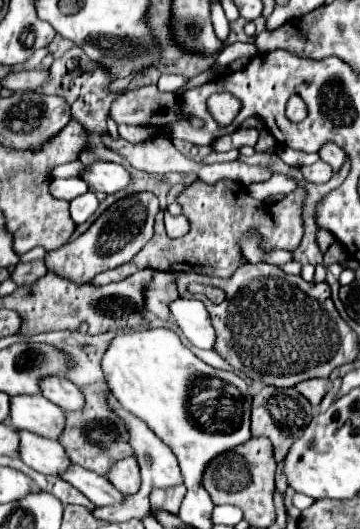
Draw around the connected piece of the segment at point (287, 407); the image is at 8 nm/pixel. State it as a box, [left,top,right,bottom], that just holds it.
[252,387,312,461]

